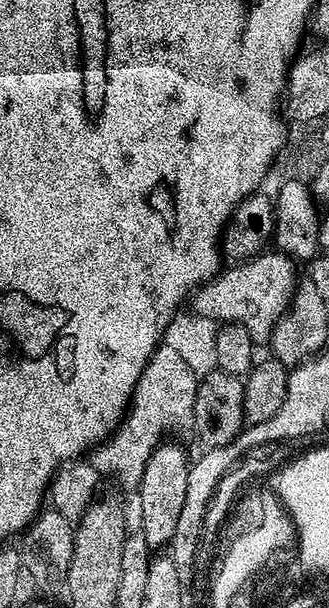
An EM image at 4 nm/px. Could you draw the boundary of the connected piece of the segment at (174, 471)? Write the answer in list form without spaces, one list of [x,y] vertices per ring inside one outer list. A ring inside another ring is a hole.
[[[163,443],[155,449],[144,467],[144,475],[140,479],[136,496],[138,496],[138,517],[142,520],[140,532],[148,539],[151,551],[162,549],[173,542],[176,531],[181,526],[186,512],[186,501],[192,495],[192,465],[186,462],[186,453],[178,445]]]

